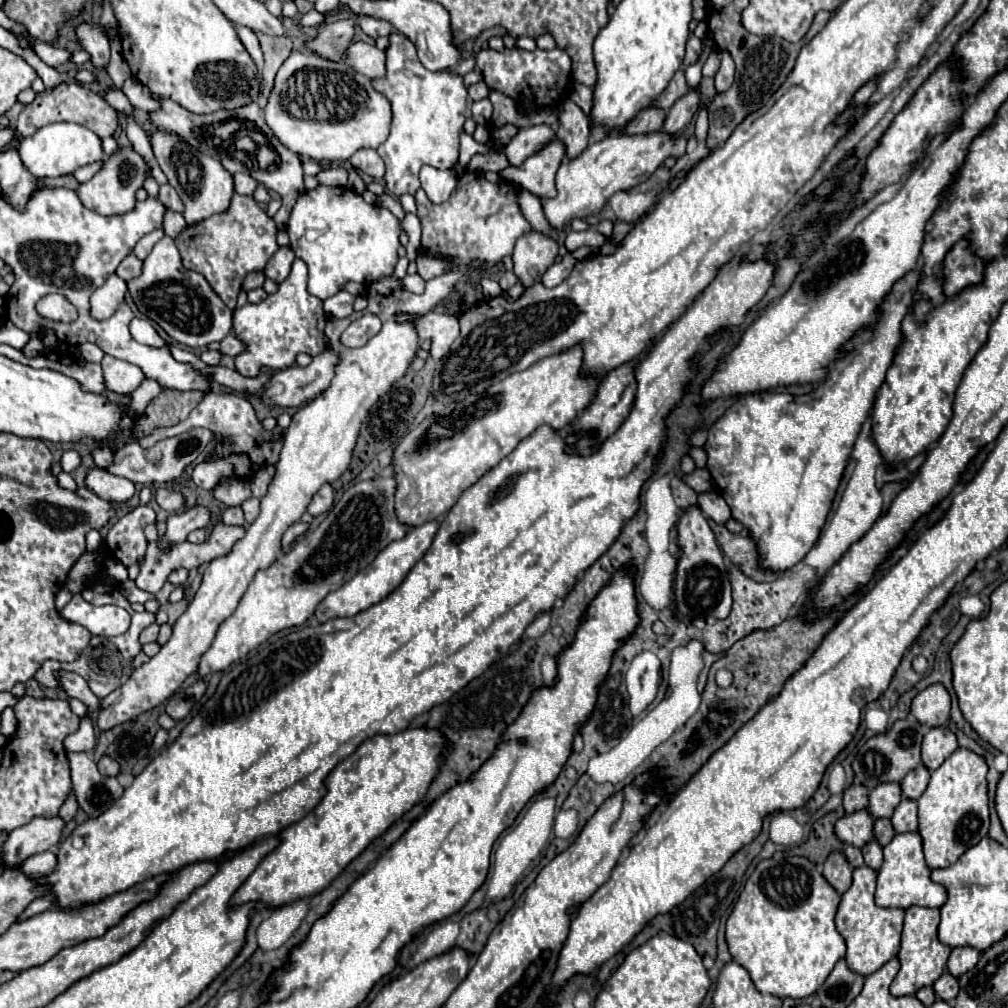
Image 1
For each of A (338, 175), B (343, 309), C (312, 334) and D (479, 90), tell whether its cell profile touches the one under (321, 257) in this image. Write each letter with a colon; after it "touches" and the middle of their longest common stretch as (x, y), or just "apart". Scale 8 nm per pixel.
A: touches (332, 186)
B: touches (333, 294)
C: touches (307, 278)
D: apart

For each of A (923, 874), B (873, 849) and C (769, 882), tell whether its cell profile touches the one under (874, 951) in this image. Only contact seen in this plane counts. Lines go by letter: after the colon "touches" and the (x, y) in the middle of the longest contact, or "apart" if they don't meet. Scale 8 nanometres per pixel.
A: touches (882, 905)
B: touches (871, 867)
C: touches (837, 928)

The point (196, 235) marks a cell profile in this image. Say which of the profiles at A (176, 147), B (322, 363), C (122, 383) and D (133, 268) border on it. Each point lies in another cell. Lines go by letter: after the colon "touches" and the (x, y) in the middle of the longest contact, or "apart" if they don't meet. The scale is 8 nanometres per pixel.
A: touches (213, 214)
B: apart
C: apart
D: apart

